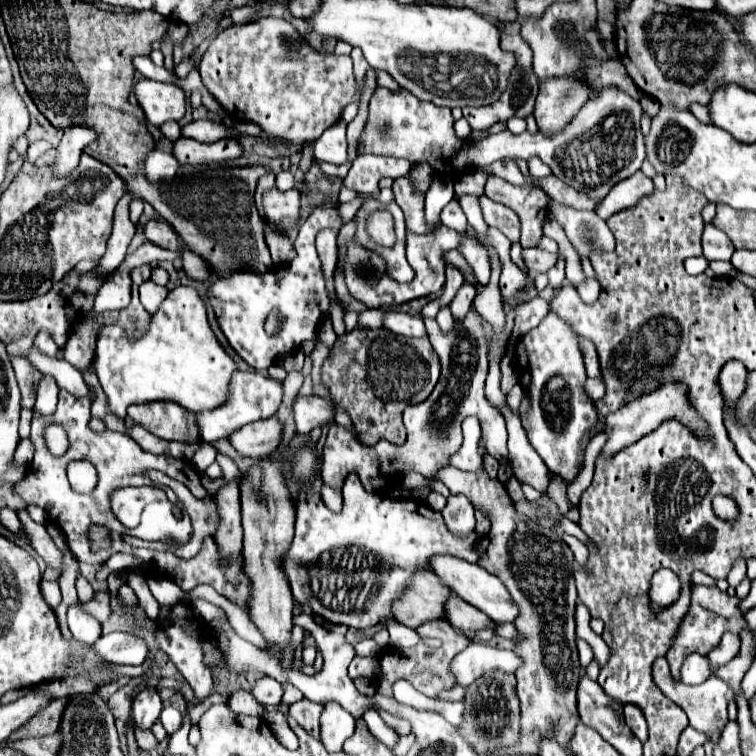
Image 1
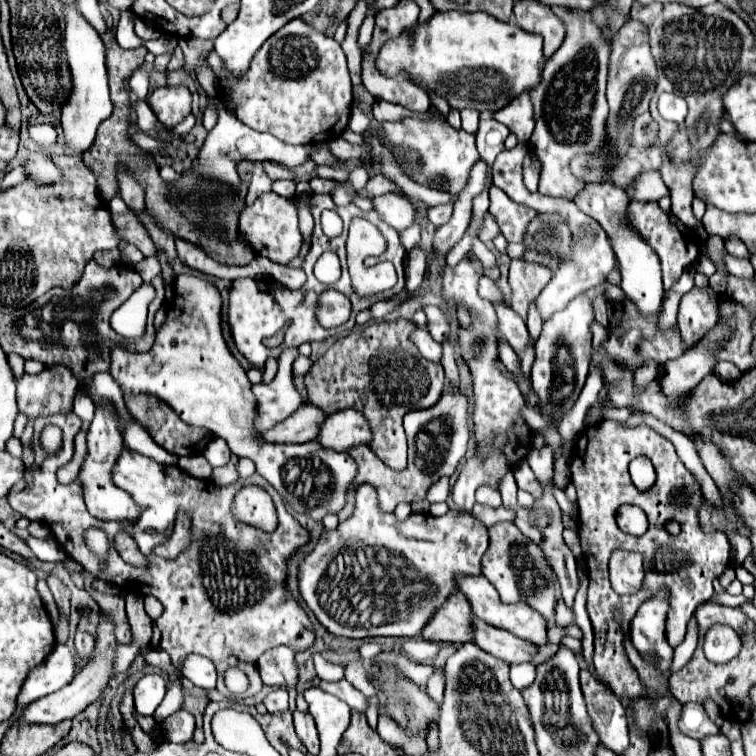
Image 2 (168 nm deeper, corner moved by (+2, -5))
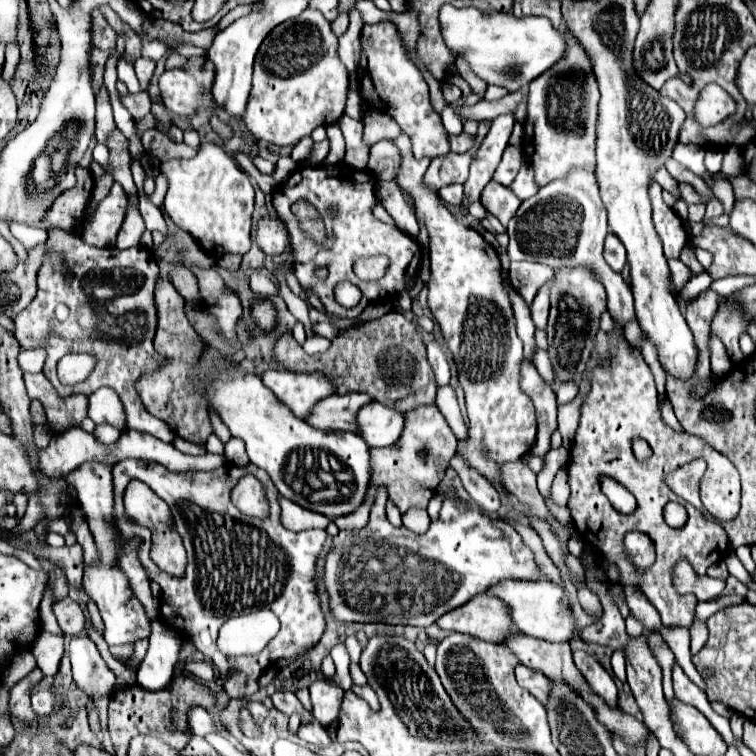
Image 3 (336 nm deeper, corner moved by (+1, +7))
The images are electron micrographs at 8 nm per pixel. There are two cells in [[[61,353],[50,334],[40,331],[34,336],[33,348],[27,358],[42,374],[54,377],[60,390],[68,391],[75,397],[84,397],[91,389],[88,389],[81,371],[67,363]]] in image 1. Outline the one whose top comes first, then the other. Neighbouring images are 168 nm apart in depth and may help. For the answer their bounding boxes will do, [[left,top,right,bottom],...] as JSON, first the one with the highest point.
[[33,331,62,357],[27,348,91,398]]

